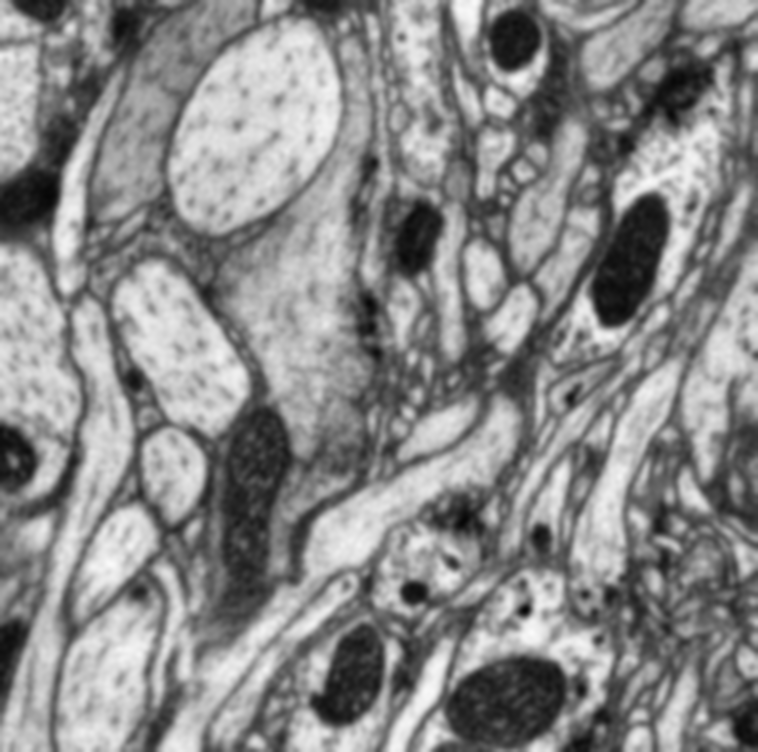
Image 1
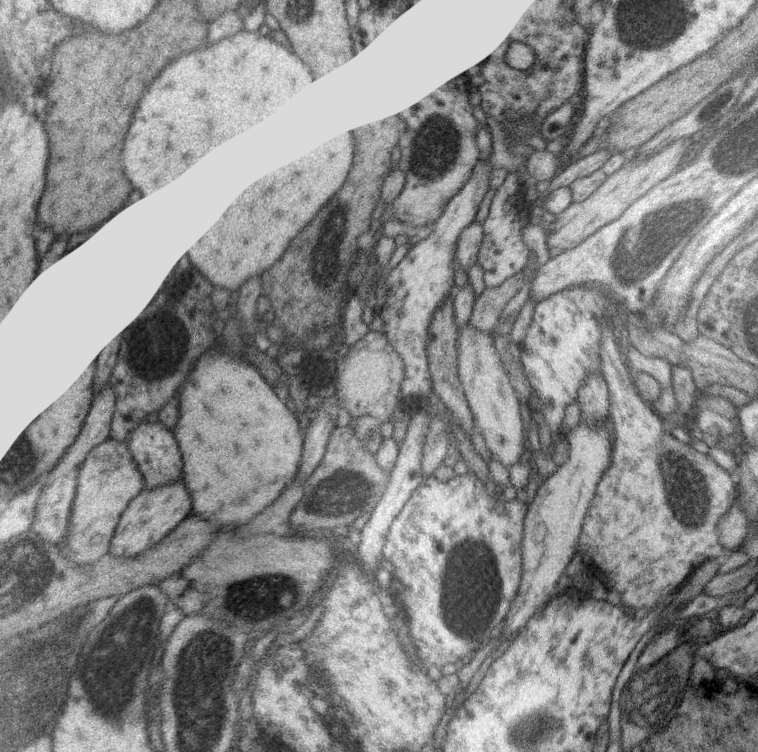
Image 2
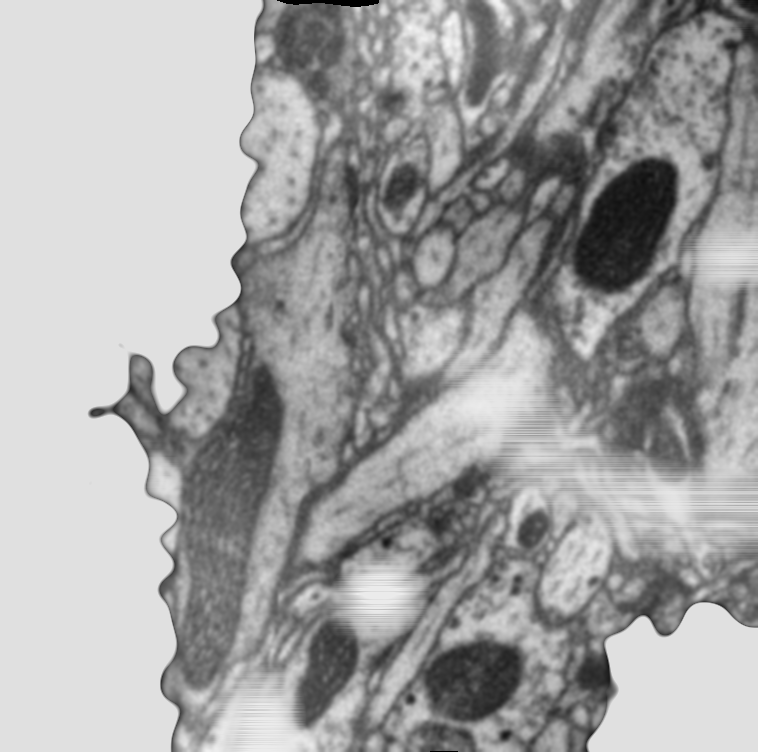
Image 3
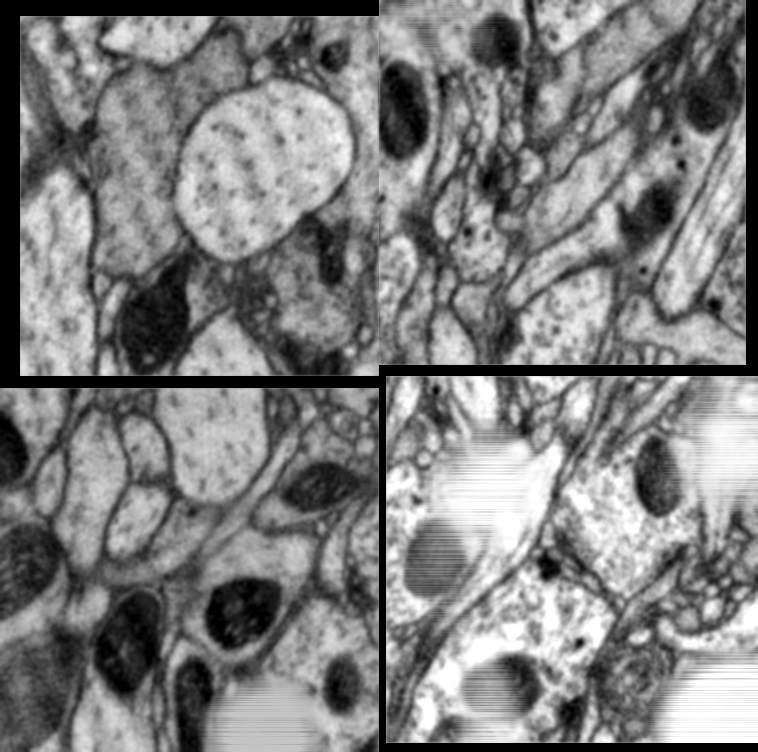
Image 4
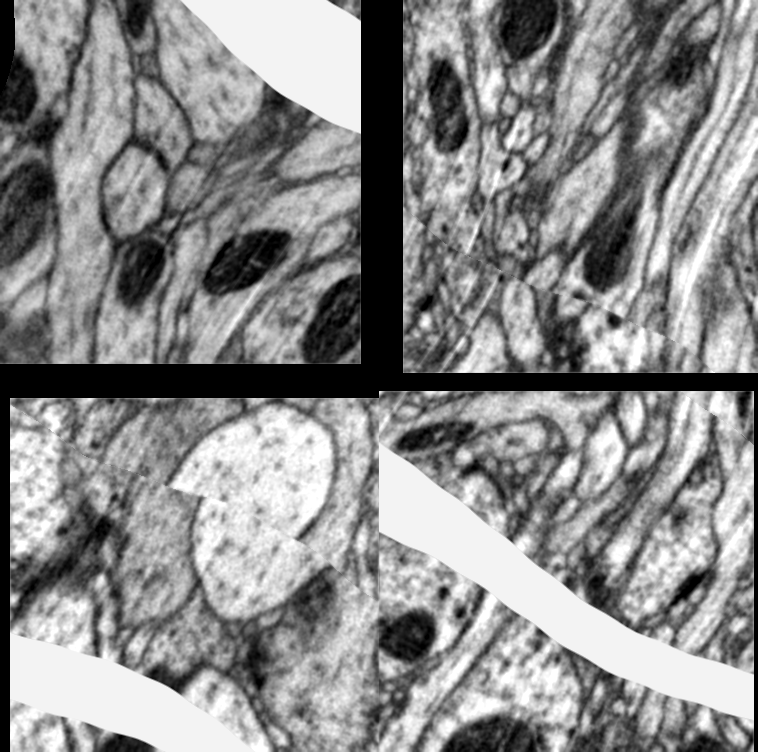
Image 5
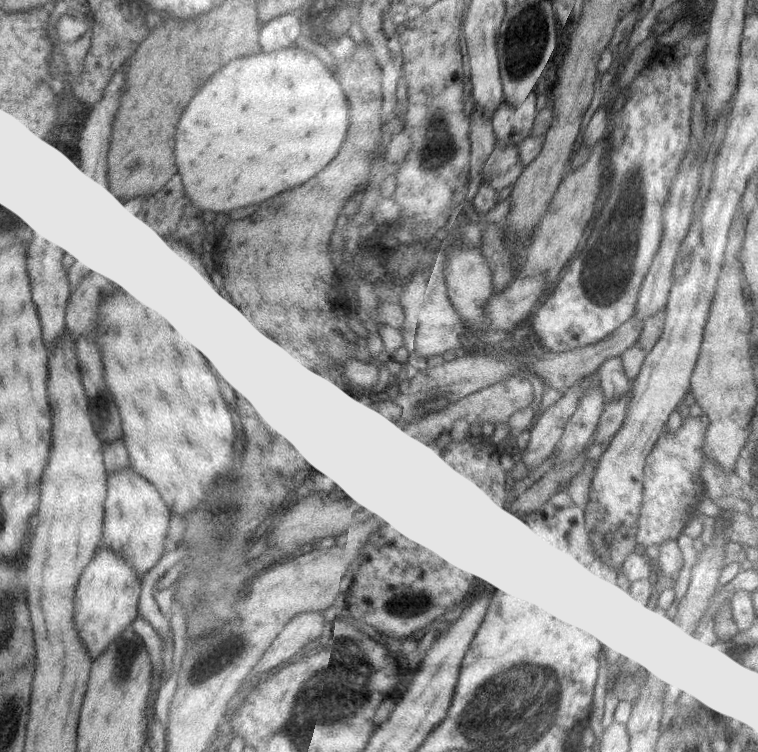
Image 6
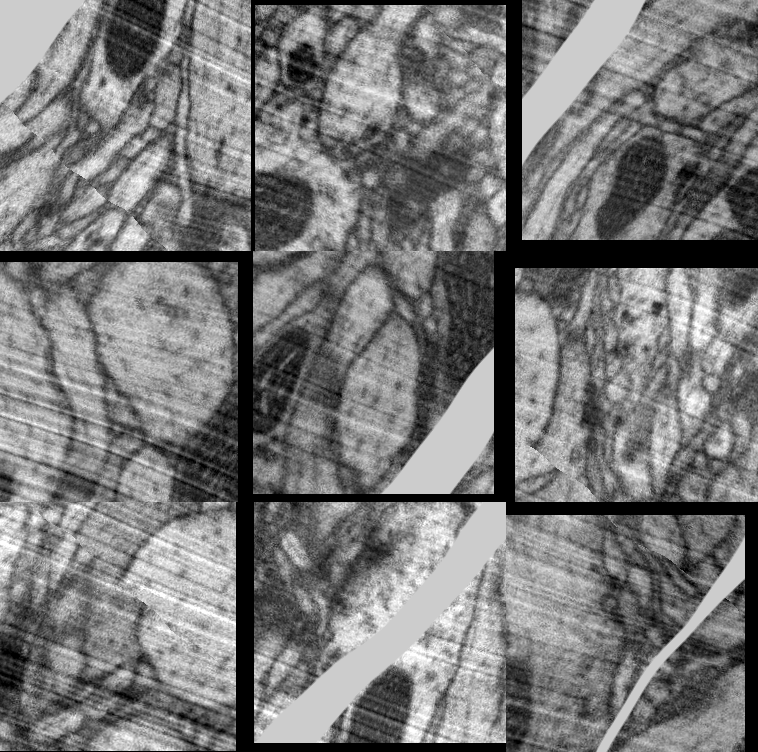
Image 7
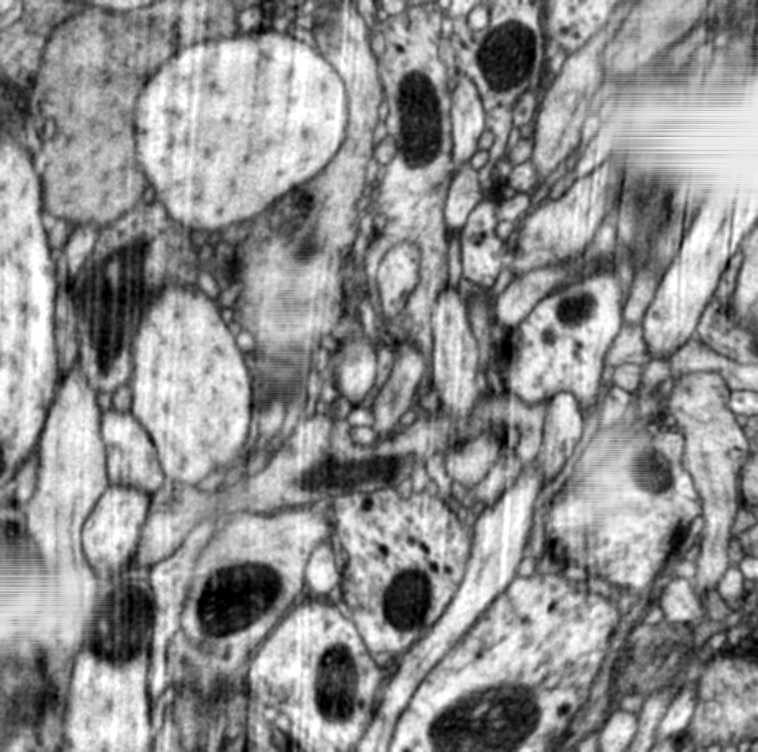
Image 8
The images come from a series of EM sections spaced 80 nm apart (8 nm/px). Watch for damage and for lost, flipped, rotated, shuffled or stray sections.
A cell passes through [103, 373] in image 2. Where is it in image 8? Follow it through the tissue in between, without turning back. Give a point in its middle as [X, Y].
[81, 249]

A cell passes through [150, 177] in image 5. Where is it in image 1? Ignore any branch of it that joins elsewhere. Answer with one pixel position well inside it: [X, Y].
[125, 542]

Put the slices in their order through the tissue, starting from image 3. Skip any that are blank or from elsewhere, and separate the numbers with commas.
3, 7, 1, 6, 5, 8, 4, 2

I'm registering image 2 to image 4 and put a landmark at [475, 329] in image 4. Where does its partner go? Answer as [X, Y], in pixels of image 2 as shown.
[496, 329]

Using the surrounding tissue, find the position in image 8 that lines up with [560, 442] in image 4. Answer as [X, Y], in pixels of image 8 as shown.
[546, 451]

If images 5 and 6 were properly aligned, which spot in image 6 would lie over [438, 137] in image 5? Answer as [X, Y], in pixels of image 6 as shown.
[419, 159]

